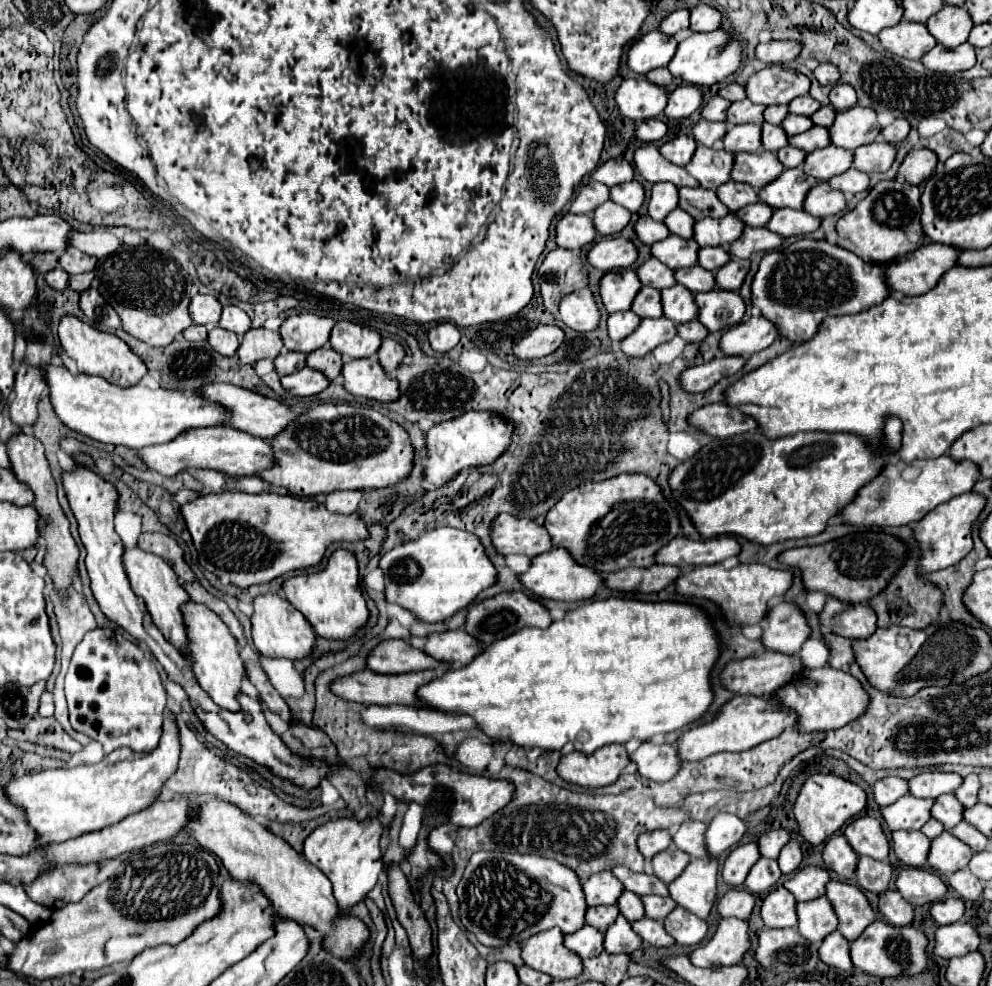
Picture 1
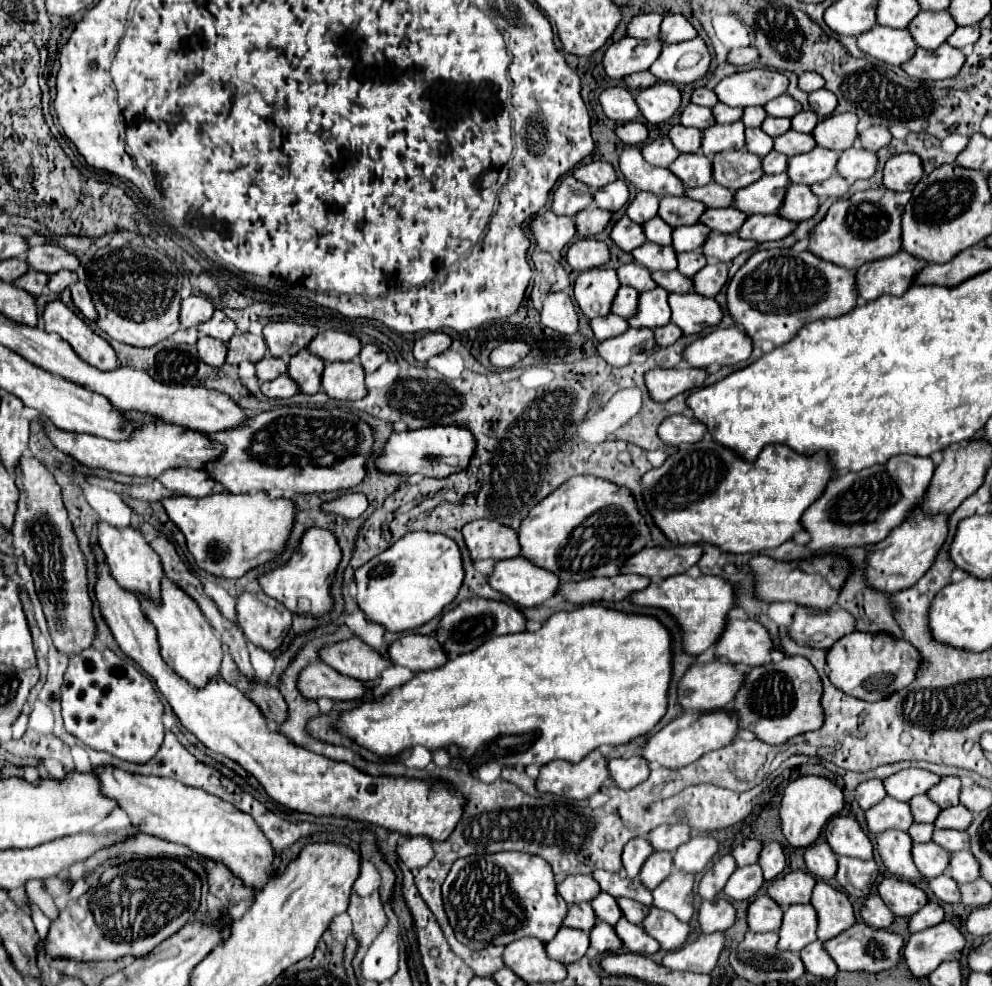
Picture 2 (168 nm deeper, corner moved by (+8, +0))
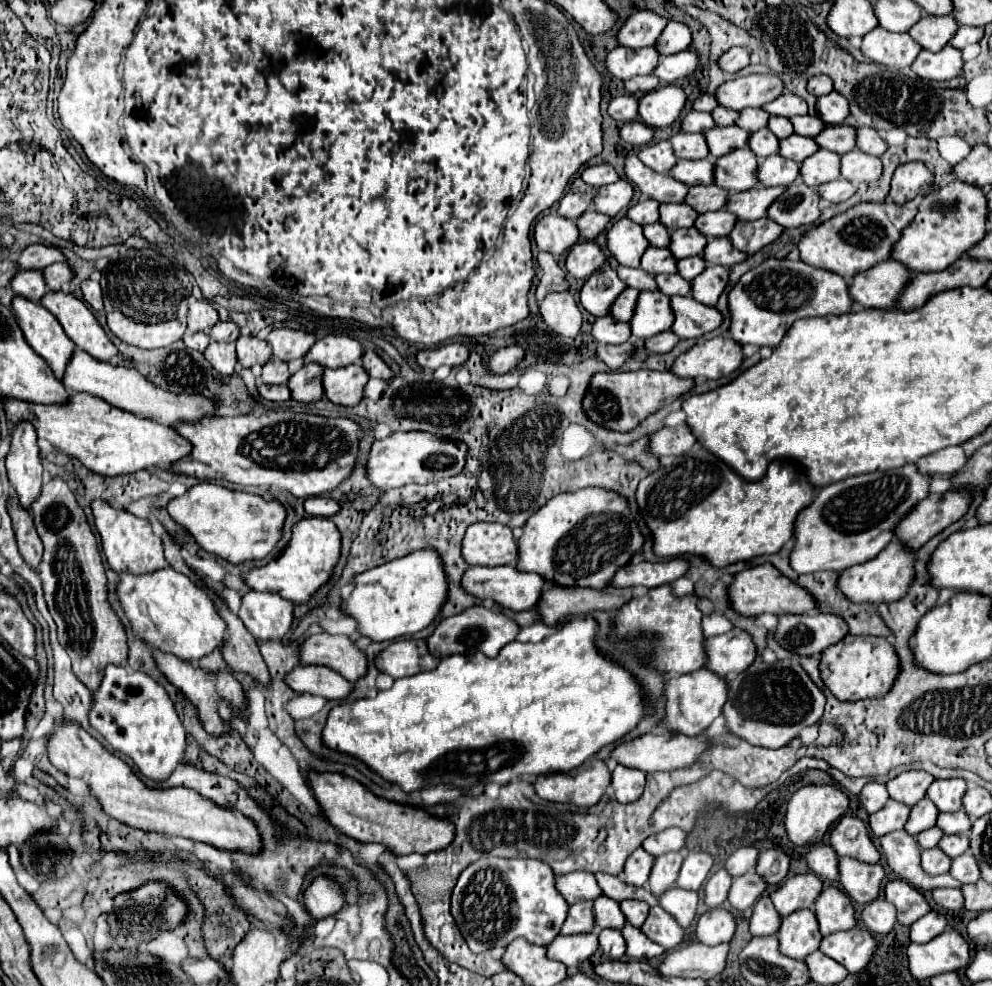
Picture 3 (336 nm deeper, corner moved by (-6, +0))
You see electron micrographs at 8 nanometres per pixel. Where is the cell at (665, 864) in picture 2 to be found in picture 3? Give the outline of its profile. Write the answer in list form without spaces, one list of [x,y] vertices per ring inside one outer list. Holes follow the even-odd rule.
[[[670,852],[656,858],[648,880],[648,886],[654,896],[662,896],[666,890],[670,890],[676,884],[682,860],[684,856],[680,852]]]

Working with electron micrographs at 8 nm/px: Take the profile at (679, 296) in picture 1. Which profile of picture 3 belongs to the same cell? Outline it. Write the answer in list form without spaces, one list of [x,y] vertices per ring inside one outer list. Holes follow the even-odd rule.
[[[642,292],[638,296],[638,304],[634,316],[630,320],[632,338],[646,340],[654,334],[670,330],[674,324],[674,310],[670,306],[670,296],[656,292]]]

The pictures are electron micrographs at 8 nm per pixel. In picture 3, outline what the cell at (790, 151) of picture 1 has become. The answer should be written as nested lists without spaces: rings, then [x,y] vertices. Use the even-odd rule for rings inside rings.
[[[780,154],[768,156],[758,166],[758,180],[762,186],[790,186],[800,172],[800,164],[788,158],[780,158]]]

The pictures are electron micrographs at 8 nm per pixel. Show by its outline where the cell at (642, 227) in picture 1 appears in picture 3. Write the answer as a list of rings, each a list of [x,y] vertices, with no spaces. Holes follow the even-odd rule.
[[[620,218],[608,230],[608,250],[622,266],[640,266],[640,258],[648,248],[642,226],[630,222],[630,218]]]

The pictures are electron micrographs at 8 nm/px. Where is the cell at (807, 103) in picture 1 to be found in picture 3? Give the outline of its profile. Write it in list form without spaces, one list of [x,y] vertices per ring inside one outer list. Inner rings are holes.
[[[782,94],[782,96],[778,96],[774,102],[762,106],[762,108],[764,108],[768,114],[772,114],[772,116],[784,116],[784,118],[808,114],[808,106],[806,106],[804,98],[794,96],[794,94]]]

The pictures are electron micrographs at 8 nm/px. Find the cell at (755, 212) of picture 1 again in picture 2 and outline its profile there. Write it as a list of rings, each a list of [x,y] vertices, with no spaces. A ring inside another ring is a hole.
[[[708,208],[700,216],[698,222],[708,226],[712,232],[722,232],[722,234],[732,234],[740,228],[740,222],[746,218],[746,214],[740,214],[740,210],[728,208]]]

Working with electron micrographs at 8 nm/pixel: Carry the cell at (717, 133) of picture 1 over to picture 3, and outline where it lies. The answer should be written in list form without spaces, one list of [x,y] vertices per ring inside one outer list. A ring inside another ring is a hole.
[[[678,132],[676,136],[670,138],[670,142],[674,146],[676,156],[682,160],[700,160],[700,158],[708,158],[708,154],[710,154],[704,134]]]

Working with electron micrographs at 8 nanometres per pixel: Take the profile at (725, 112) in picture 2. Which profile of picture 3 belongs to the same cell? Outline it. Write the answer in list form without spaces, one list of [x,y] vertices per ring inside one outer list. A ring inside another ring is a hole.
[[[718,106],[714,112],[712,112],[712,118],[716,120],[718,126],[730,126],[738,120],[738,112],[730,110],[730,108],[724,108],[724,106]]]

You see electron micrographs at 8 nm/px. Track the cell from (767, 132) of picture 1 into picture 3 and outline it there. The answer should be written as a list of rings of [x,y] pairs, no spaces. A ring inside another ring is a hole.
[[[762,128],[758,132],[754,132],[750,136],[750,142],[748,142],[750,150],[758,156],[758,160],[764,160],[766,156],[770,154],[778,154],[778,146],[780,146],[780,140],[774,138],[774,134],[768,130],[768,128]]]

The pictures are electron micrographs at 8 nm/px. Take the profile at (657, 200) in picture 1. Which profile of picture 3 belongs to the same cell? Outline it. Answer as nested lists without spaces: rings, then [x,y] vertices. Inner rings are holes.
[[[642,198],[638,204],[630,206],[630,210],[628,210],[626,216],[628,216],[630,220],[642,224],[642,226],[654,224],[654,222],[658,222],[658,206],[660,206],[660,204],[654,202],[652,198]]]

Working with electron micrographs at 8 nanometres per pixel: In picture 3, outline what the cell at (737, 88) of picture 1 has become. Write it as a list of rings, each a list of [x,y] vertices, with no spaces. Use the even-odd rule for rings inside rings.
[[[702,94],[694,102],[694,110],[702,110],[702,112],[712,112],[716,106],[718,106],[718,100],[712,94]]]

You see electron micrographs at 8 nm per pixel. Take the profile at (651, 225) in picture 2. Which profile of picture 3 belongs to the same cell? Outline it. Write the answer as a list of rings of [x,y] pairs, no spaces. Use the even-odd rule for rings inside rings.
[[[660,222],[644,226],[644,234],[646,234],[646,238],[652,246],[658,246],[658,248],[668,248],[670,246],[670,232]]]

